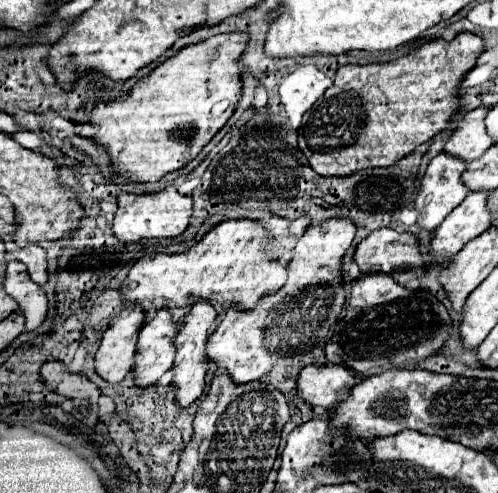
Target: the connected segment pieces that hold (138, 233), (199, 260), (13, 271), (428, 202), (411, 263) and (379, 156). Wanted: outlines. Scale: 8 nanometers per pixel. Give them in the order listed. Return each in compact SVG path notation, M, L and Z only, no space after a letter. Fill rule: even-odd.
M166 186L164 190L146 194L118 192L118 210L114 214L112 232L124 244L132 244L142 238L176 238L188 228L192 210L192 198L180 194L176 186Z
M222 222L184 254L152 254L152 258L140 258L120 286L122 298L142 308L166 308L176 322L182 322L198 300L210 302L218 316L232 306L242 312L254 310L262 296L280 290L286 282L286 266L266 262L264 258L270 252L268 244L268 232L260 222Z
M10 262L4 280L6 292L20 304L20 310L26 318L26 332L34 332L48 314L48 298L46 292L30 280L26 266L20 262Z
M444 152L438 154L438 156L428 164L426 174L424 174L424 178L422 178L420 192L418 192L416 202L414 202L414 210L418 212L418 222L416 222L416 224L418 224L422 230L428 230L428 232L436 230L436 228L444 222L444 218L466 198L468 188L466 188L466 186L462 184L462 180L460 180L464 168L466 168L466 162L462 162L462 160L454 158L454 156L448 156L448 154L444 154Z
M380 228L380 230L372 232L370 236L366 236L364 240L360 240L360 244L354 250L354 262L358 264L362 274L384 272L384 274L392 276L402 286L406 286L414 280L420 280L426 274L416 238L406 232L396 232L392 228Z
M462 32L450 44L438 38L416 48L412 54L386 64L348 64L338 68L334 84L302 116L302 126L298 128L298 148L308 158L310 168L320 176L350 176L364 168L392 166L408 156L416 146L442 132L458 108L460 98L456 92L462 78L474 68L476 58L482 54L482 44L480 36Z

